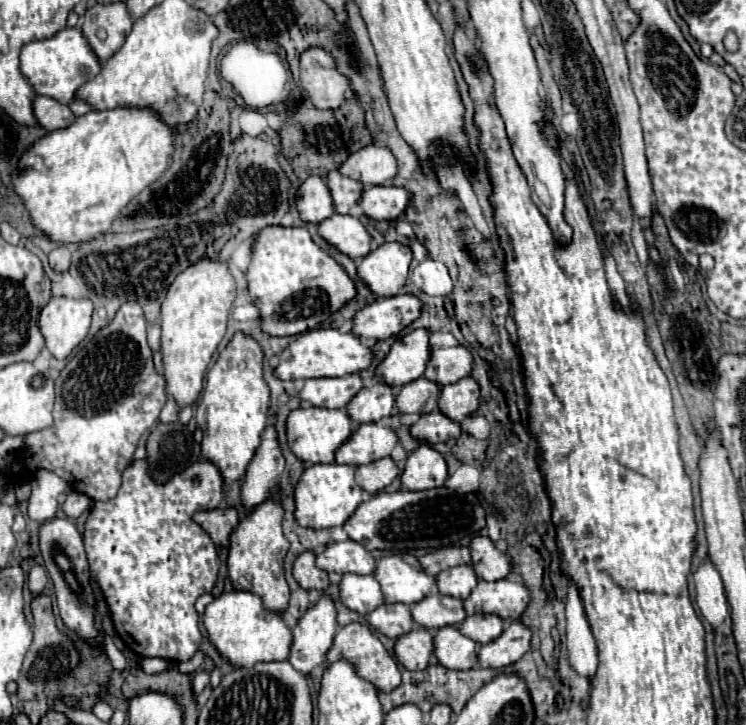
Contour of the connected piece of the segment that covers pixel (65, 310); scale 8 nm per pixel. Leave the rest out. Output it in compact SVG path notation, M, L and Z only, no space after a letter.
M52 298L40 314L40 332L54 358L64 360L86 338L92 302L88 298Z

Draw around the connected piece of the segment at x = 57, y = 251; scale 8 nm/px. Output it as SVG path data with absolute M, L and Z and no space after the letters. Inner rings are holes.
M58 246L58 248L54 248L54 250L48 254L48 260L50 260L50 266L52 266L56 272L68 272L68 268L70 268L70 248L68 248L68 246Z

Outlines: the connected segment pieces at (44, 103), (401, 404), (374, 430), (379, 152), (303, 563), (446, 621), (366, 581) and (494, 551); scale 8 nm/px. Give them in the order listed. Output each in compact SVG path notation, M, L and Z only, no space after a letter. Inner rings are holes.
M36 94L32 108L34 108L34 116L36 116L38 124L42 128L46 128L48 132L58 130L58 128L66 128L76 120L76 116L70 112L70 108L66 104L60 104L48 96Z
M418 378L398 390L396 406L400 414L428 414L438 408L438 392L438 384L426 378Z
M384 422L378 424L358 424L352 436L336 450L336 464L360 466L390 456L392 448L398 444L396 434Z
M370 144L352 152L338 168L340 174L360 182L362 186L374 184L390 184L396 172L396 160L386 146Z
M302 552L302 556L298 556L292 566L292 574L304 590L320 590L322 592L330 586L328 574L322 572L320 568L316 568L316 564L314 564L314 552Z
M430 592L426 598L416 602L410 612L412 612L412 620L426 630L456 626L466 618L462 600L452 596L442 596L440 592Z
M344 574L338 584L338 590L340 590L340 602L358 614L372 612L378 604L384 602L380 584L376 582L374 576Z
M488 536L472 538L468 550L472 556L470 564L480 580L492 582L492 580L502 580L510 574L510 570L512 570L510 558L506 554L502 554Z

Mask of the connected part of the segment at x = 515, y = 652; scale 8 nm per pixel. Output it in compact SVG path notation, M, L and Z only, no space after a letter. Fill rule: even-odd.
M512 622L512 626L504 630L496 640L480 646L478 664L482 668L504 668L522 658L522 654L528 652L528 648L530 630L520 622Z

